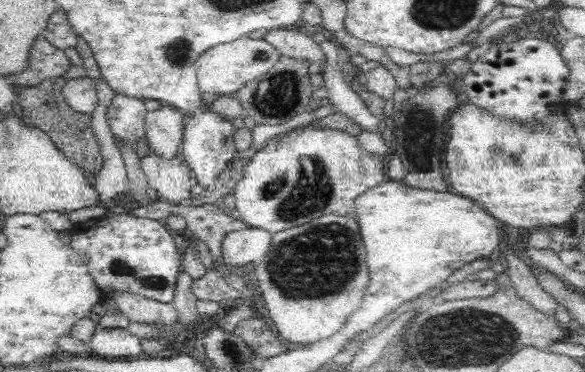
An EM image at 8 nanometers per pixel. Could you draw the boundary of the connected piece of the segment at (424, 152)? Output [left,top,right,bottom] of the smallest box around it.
[393,83,459,191]

